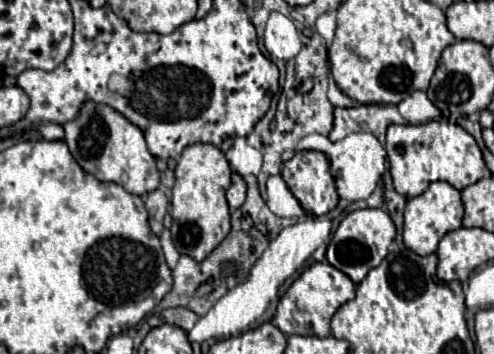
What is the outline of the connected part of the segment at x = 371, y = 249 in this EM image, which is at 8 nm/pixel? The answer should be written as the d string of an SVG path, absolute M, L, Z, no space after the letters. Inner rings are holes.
M382 208L354 210L354 212L346 214L346 218L336 228L336 232L328 244L326 258L334 268L342 270L344 274L348 274L352 278L352 282L358 284L358 282L362 282L362 278L368 274L370 268L376 268L386 258L388 246L392 244L394 236L396 236L394 222L390 220L388 212L384 212Z

